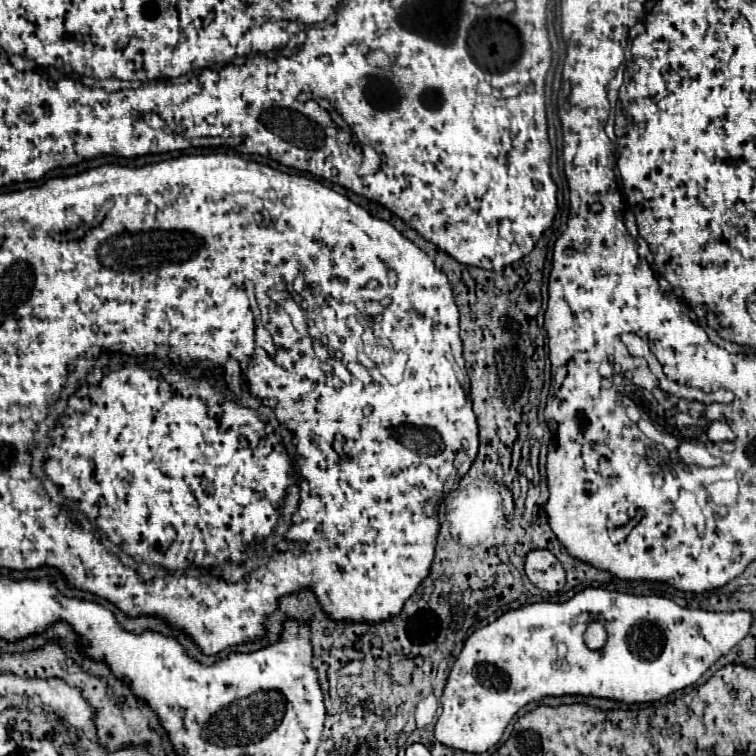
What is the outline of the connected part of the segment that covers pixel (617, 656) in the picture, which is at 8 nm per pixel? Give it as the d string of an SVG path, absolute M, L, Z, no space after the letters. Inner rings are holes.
M594 587L580 591L566 603L542 601L508 611L494 623L476 629L464 643L442 693L442 715L438 717L434 729L436 739L454 751L484 753L500 741L506 725L520 707L542 697L584 695L628 705L658 701L674 691L694 685L704 671L718 661L718 657L726 655L744 639L750 623L752 617L746 611L714 613L704 609L686 609L658 595L638 597ZM590 621L600 621L608 631L608 645L600 651L590 651L582 641L582 633Z

